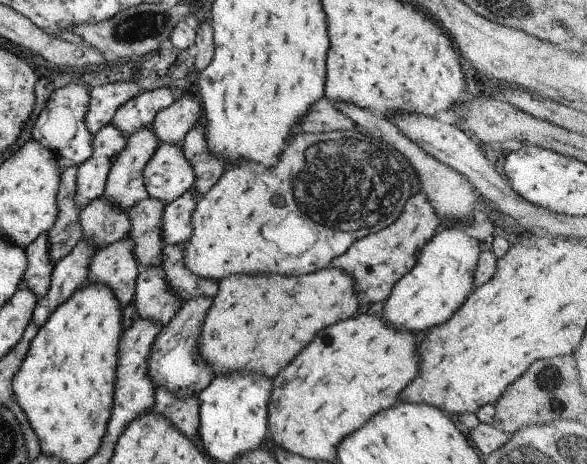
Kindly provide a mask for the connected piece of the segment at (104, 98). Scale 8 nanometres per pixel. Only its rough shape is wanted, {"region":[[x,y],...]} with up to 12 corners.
{"region":[[132,80],[91,86],[84,117],[91,136],[141,93]]}

